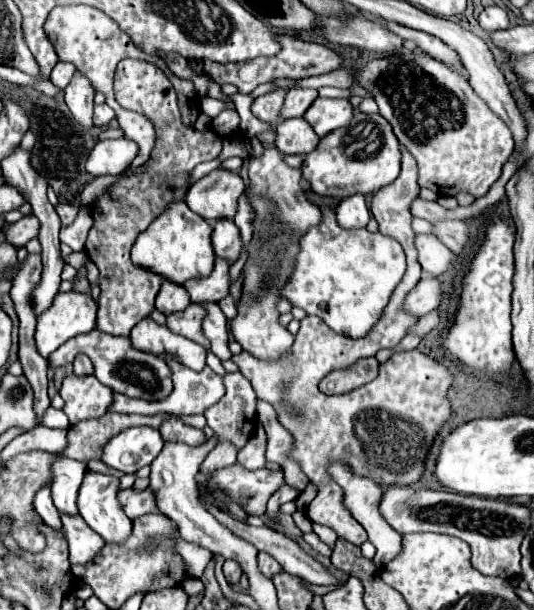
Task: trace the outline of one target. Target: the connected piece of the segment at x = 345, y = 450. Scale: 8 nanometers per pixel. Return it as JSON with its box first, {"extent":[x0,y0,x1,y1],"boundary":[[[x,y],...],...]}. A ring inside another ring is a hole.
{"extent":[231,147,453,545],"boundary":[[[401,147],[403,165],[397,181],[379,189],[369,203],[369,209],[379,223],[383,235],[393,237],[401,243],[407,255],[407,271],[397,285],[389,305],[383,311],[383,319],[371,329],[363,339],[351,339],[339,333],[333,333],[319,317],[307,315],[301,321],[295,343],[291,345],[287,357],[279,361],[255,359],[249,351],[233,355],[231,361],[239,371],[251,381],[259,399],[273,405],[279,423],[293,435],[293,447],[289,457],[301,465],[301,471],[309,477],[309,483],[315,485],[317,495],[307,507],[311,521],[331,527],[341,539],[361,545],[367,541],[365,529],[351,517],[349,509],[343,503],[343,489],[327,473],[333,461],[345,463],[351,473],[367,477],[381,487],[415,485],[425,473],[427,453],[439,433],[439,429],[451,417],[451,403],[447,391],[453,383],[453,373],[445,363],[413,349],[395,353],[387,363],[379,367],[379,377],[373,383],[357,387],[343,395],[325,395],[319,391],[319,381],[333,369],[351,367],[357,359],[375,355],[381,347],[397,345],[411,327],[417,325],[417,317],[405,317],[403,301],[405,295],[421,279],[421,265],[417,261],[415,233],[411,229],[411,203],[419,197],[417,183],[417,161],[415,157]],[[285,405],[291,405],[297,413],[289,413]]]}

